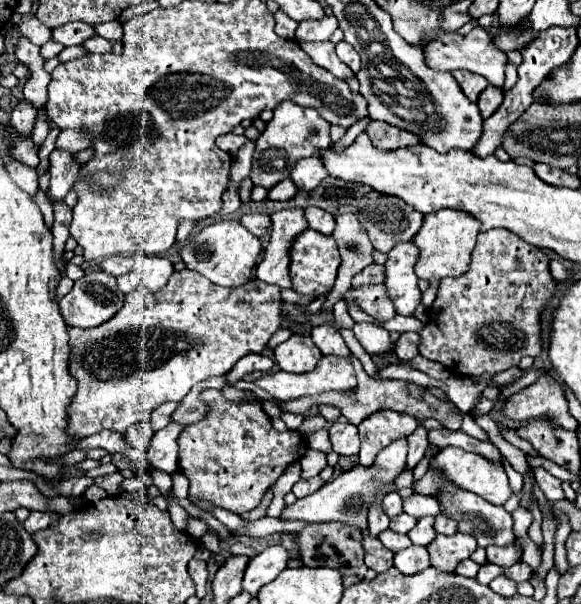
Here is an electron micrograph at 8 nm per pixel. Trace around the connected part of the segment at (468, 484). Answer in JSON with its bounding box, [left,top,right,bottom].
[415,448,513,506]

